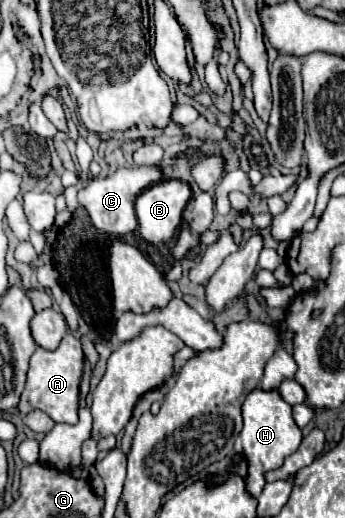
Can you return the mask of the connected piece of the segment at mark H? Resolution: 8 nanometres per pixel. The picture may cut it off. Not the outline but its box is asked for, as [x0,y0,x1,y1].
[240,389,302,497]

